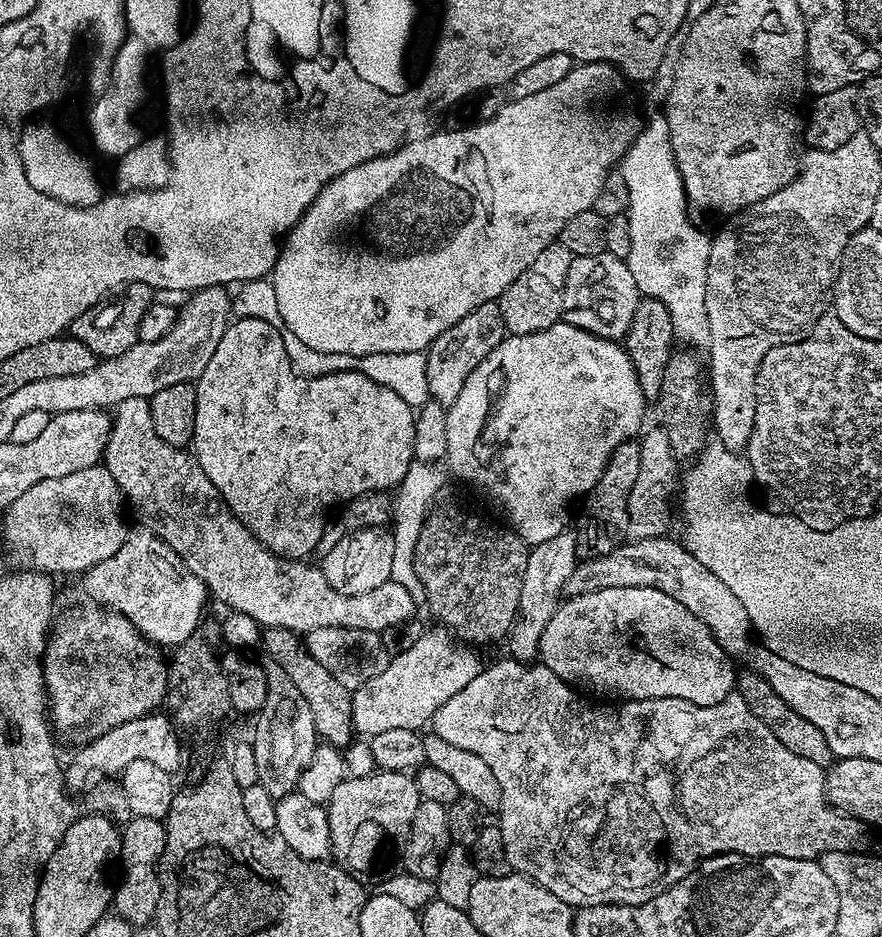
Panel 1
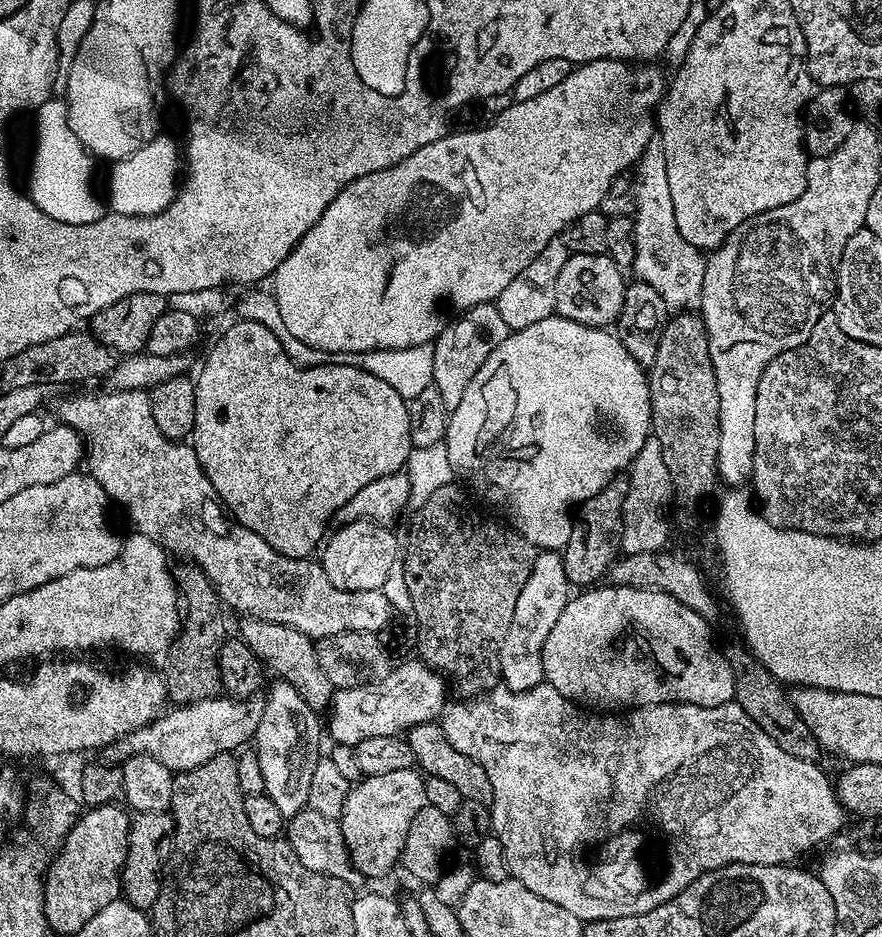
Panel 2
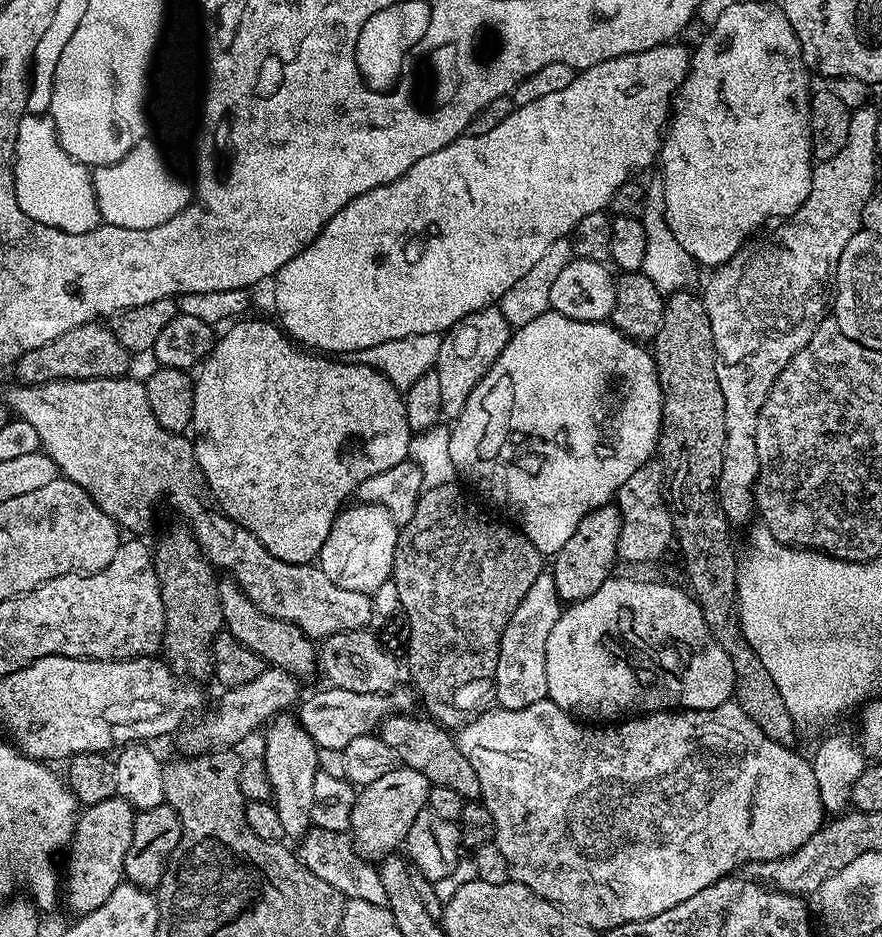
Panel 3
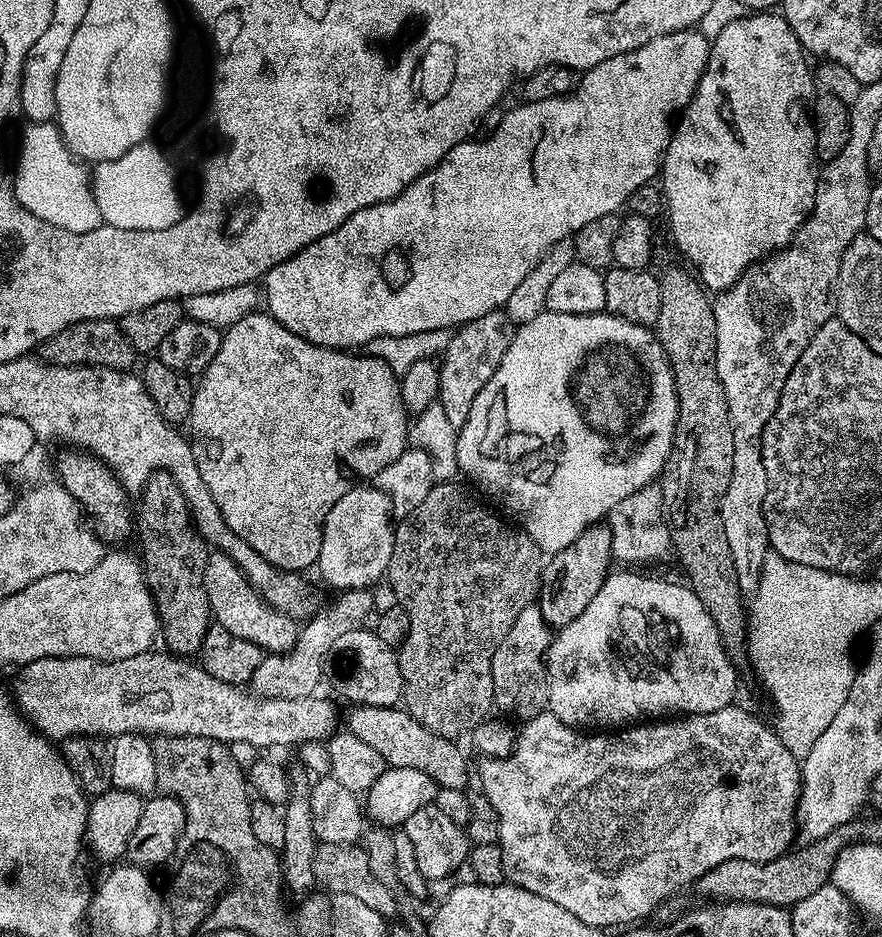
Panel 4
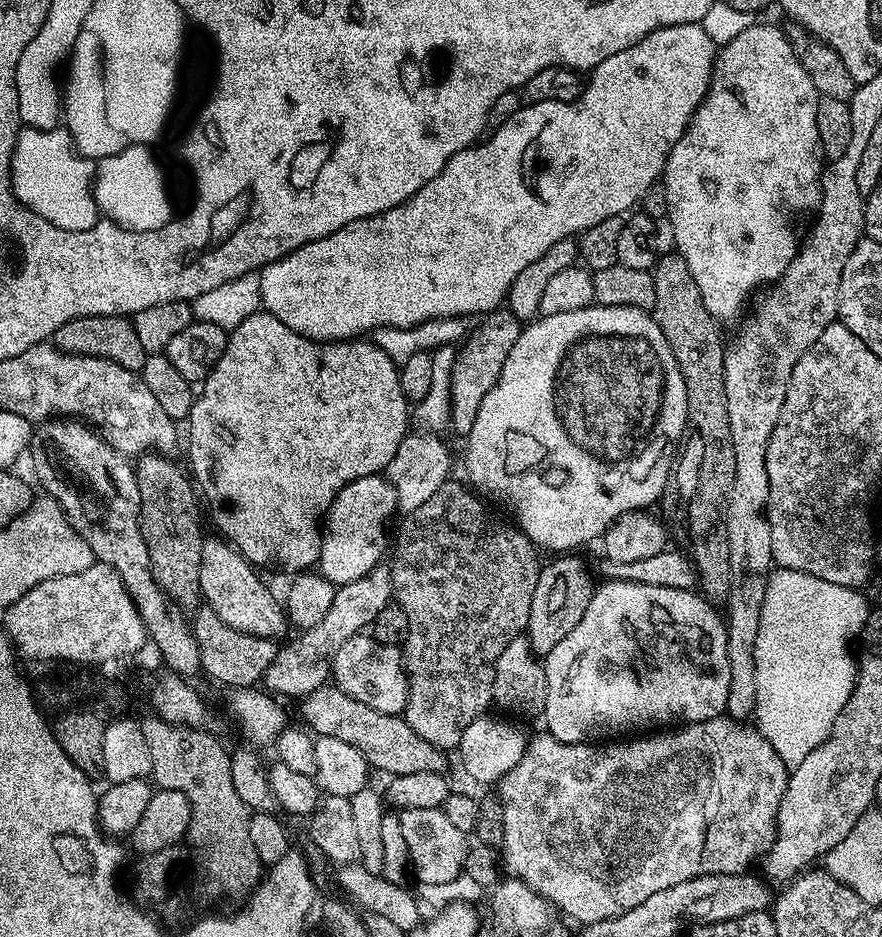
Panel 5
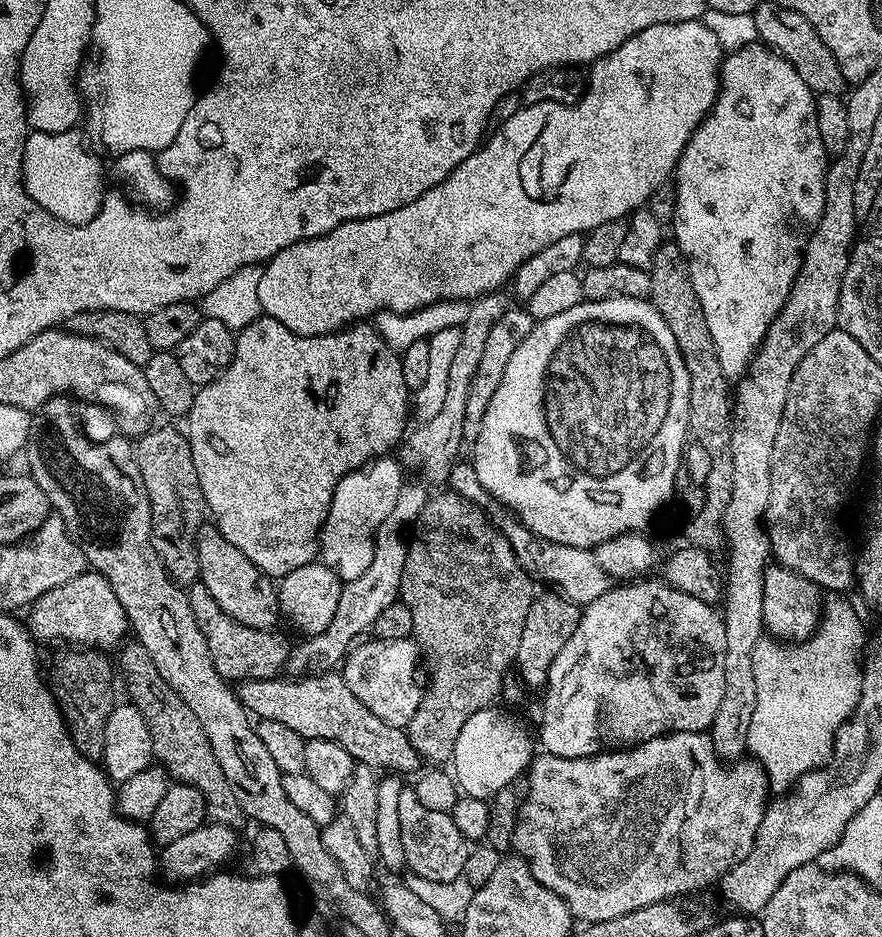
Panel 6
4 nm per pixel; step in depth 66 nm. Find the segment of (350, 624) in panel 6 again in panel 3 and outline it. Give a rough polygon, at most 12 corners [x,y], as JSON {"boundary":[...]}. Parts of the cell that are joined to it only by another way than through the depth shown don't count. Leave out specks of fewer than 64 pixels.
{"boundary":[[268,666],[179,733],[181,753],[235,749],[301,699]]}

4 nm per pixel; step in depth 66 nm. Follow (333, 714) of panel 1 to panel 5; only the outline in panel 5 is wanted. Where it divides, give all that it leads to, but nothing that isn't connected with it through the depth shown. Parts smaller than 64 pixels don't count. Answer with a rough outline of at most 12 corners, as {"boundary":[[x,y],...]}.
{"boundary":[[223,538],[202,546],[200,595],[226,626],[287,637],[285,605]]}

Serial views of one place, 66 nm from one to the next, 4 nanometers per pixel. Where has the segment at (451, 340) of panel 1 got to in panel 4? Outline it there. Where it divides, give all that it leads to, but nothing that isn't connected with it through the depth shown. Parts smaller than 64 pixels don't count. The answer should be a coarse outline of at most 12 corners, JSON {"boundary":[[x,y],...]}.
{"boundary":[[507,311],[461,324],[442,353],[440,399],[466,426],[510,350]]}

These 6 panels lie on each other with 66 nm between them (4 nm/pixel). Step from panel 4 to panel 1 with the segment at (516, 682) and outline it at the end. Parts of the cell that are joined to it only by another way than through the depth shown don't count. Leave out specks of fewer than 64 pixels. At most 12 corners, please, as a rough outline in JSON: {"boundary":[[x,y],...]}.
{"boundary":[[565,530],[529,549],[509,655],[537,657],[578,557]]}

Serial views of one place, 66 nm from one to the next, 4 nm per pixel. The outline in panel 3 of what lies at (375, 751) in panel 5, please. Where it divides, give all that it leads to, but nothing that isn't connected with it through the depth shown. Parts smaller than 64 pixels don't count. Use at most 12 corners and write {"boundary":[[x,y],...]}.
{"boundary":[[393,714],[378,729],[403,767],[480,800],[455,735],[431,718]]}

